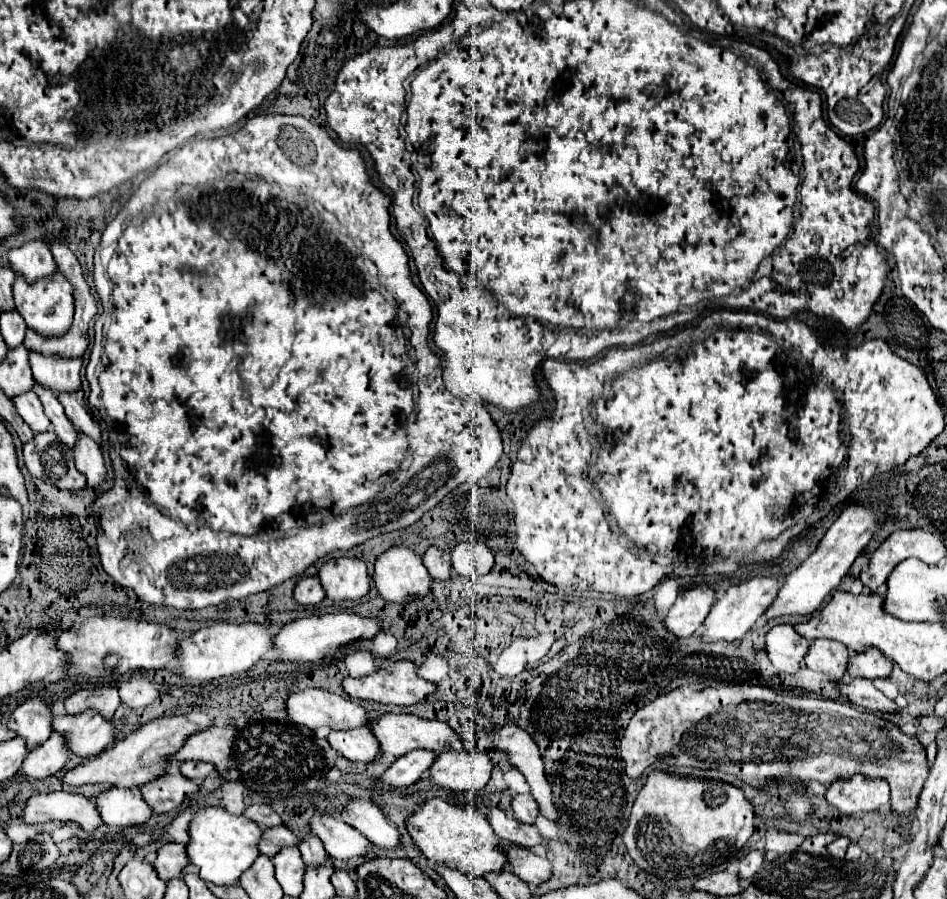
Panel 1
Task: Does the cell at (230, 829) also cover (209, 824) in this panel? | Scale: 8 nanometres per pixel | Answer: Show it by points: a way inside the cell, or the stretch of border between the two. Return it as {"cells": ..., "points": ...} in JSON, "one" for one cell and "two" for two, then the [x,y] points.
{"cells":"one","points":[[220,828]]}

